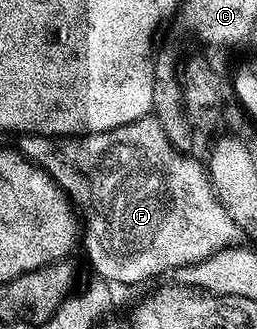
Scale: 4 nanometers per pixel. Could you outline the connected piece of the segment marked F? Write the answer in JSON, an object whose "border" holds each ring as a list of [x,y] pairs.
{"border":[[[154,117],[92,135],[24,135],[18,141],[19,154],[43,170],[81,212],[81,223],[85,228],[81,247],[87,250],[87,259],[99,274],[96,276],[108,284],[143,283],[162,271],[175,273],[240,242],[241,228],[215,194],[206,166],[200,160],[198,163],[182,155],[179,152],[182,150],[165,137],[165,131]]]}

